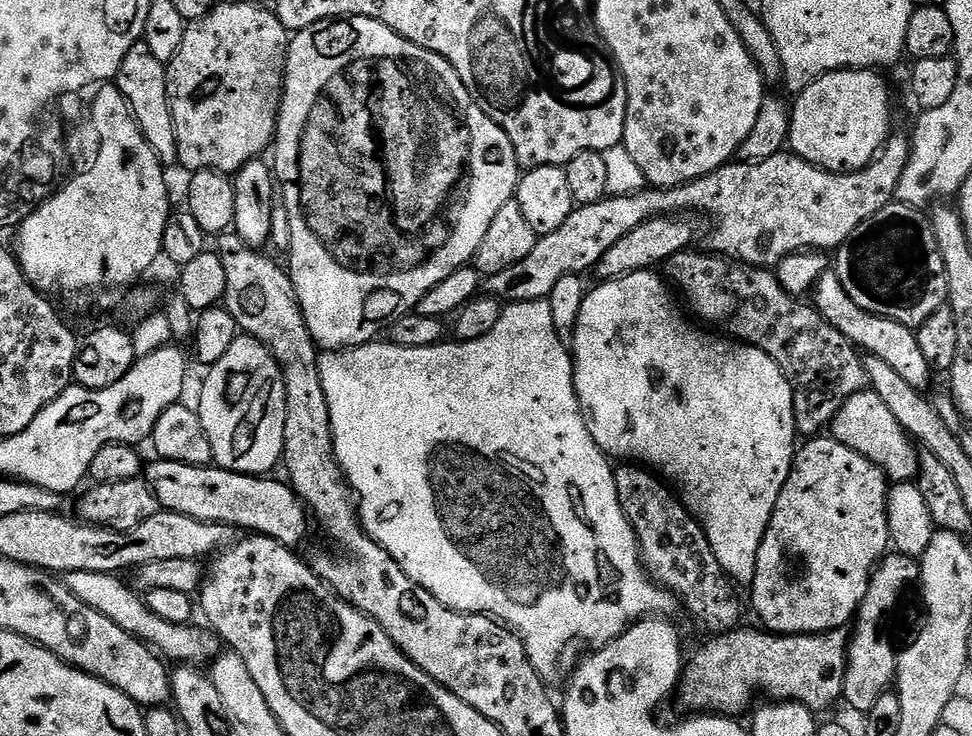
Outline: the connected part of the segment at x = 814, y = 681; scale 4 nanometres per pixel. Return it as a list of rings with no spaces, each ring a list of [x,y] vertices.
[[[737,626],[730,632],[713,635],[693,656],[687,657],[680,674],[678,697],[680,696],[681,706],[689,708],[689,713],[736,718],[739,717],[739,712],[747,713],[753,707],[752,699],[759,692],[765,692],[768,695],[765,697],[776,702],[795,702],[806,706],[813,714],[821,714],[820,712],[834,707],[836,703],[841,703],[848,665],[850,632],[847,627],[835,628],[829,632],[803,632],[797,636],[777,634],[759,627],[744,627]]]

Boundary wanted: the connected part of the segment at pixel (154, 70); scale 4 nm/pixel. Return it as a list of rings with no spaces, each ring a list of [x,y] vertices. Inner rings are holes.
[[[141,42],[130,46],[130,54],[122,58],[122,66],[114,83],[122,98],[126,98],[136,125],[142,130],[146,142],[152,147],[161,164],[175,165],[178,161],[178,134],[174,130],[174,118],[168,101],[167,67],[162,62],[158,62],[154,54],[150,54],[150,46]]]

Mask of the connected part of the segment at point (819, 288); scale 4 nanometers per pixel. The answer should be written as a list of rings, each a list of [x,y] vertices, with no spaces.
[[[829,270],[820,275],[814,289],[815,296],[816,311],[822,314],[822,318],[826,318],[826,322],[830,322],[830,326],[834,326],[845,338],[851,340],[861,353],[882,358],[882,362],[886,362],[890,370],[898,370],[898,374],[902,374],[902,378],[906,378],[910,386],[927,389],[927,384],[934,379],[934,373],[922,355],[913,329],[902,326],[902,322],[894,322],[890,318],[882,318],[878,314],[862,310],[862,306],[858,306],[858,302],[854,302],[854,298],[846,294],[846,286],[842,286],[835,271]]]

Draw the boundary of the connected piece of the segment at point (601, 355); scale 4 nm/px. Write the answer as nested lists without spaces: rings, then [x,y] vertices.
[[[659,271],[631,272],[616,280],[606,280],[597,285],[593,292],[591,289],[584,297],[570,345],[576,397],[586,426],[590,430],[590,438],[594,438],[594,442],[603,450],[605,456],[620,462],[635,462],[667,481],[678,493],[689,514],[700,524],[705,538],[710,542],[710,550],[714,550],[714,558],[718,558],[718,566],[722,566],[724,573],[737,585],[751,586],[758,566],[758,550],[762,546],[762,538],[770,526],[778,494],[782,494],[782,486],[786,486],[792,460],[798,451],[794,398],[790,382],[786,382],[778,362],[774,362],[770,354],[758,350],[752,344],[742,344],[727,335],[713,334],[703,327],[695,328],[690,321],[683,320],[672,305],[672,296],[668,293],[669,285]]]

